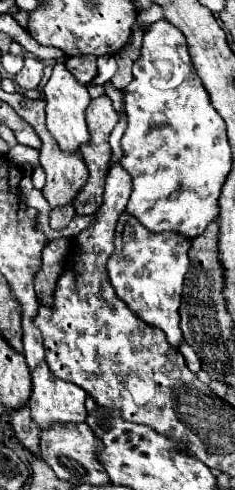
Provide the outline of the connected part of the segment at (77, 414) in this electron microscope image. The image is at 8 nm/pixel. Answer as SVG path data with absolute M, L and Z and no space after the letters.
M41 363L33 373L33 391L29 397L29 407L31 407L31 419L37 423L39 429L47 429L51 425L79 425L85 423L87 419L87 409L85 409L85 399L87 393L77 387L75 383L61 381L57 379L45 363Z

